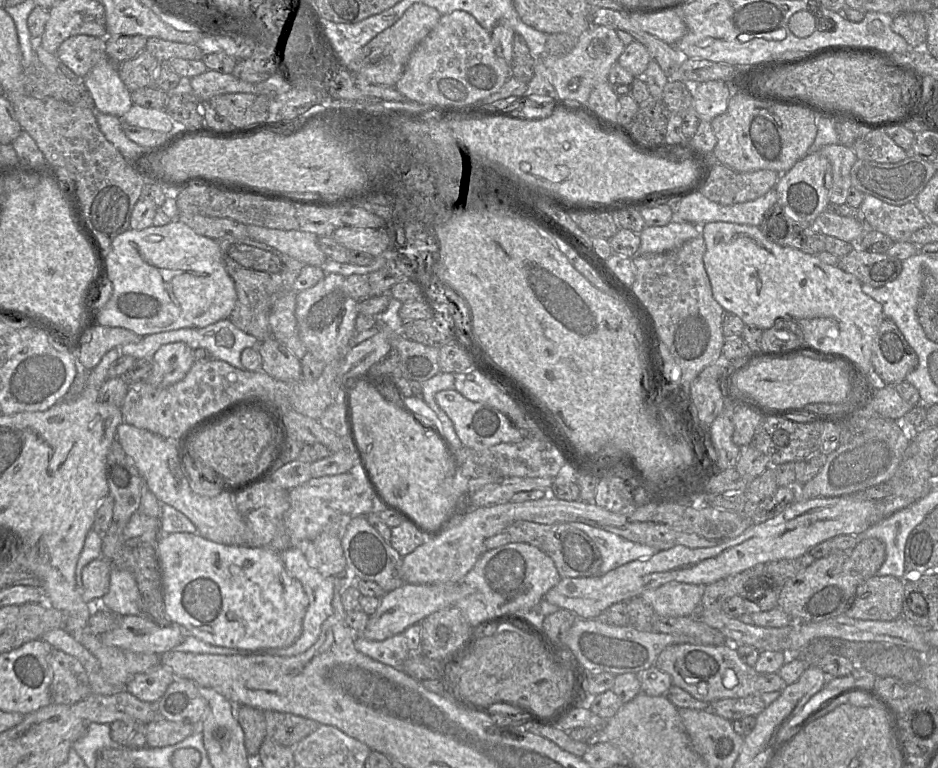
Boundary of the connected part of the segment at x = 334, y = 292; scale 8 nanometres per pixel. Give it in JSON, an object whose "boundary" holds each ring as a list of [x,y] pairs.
{"boundary":[[[327,273],[315,286],[303,290],[296,297],[296,320],[299,337],[307,351],[325,364],[341,354],[347,355],[355,335],[355,323],[359,302],[345,291],[347,277],[337,273]]]}

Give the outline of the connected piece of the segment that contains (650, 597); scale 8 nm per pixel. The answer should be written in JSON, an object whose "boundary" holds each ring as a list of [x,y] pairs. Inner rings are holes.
{"boundary":[[[670,582],[643,592],[645,600],[661,617],[690,616],[699,606],[705,586]]]}

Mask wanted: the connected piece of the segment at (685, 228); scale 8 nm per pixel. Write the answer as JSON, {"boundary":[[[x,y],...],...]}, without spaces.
{"boundary":[[[670,222],[665,226],[646,226],[640,233],[638,254],[659,254],[681,247],[701,234],[700,226],[689,222]]]}

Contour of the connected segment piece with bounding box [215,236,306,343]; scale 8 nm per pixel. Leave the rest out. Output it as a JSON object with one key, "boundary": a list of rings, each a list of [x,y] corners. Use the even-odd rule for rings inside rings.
{"boundary":[[[225,236],[215,240],[237,293],[235,307],[228,319],[243,332],[255,336],[260,343],[271,336],[269,316],[274,303],[282,294],[292,290],[306,264],[249,237]]]}

